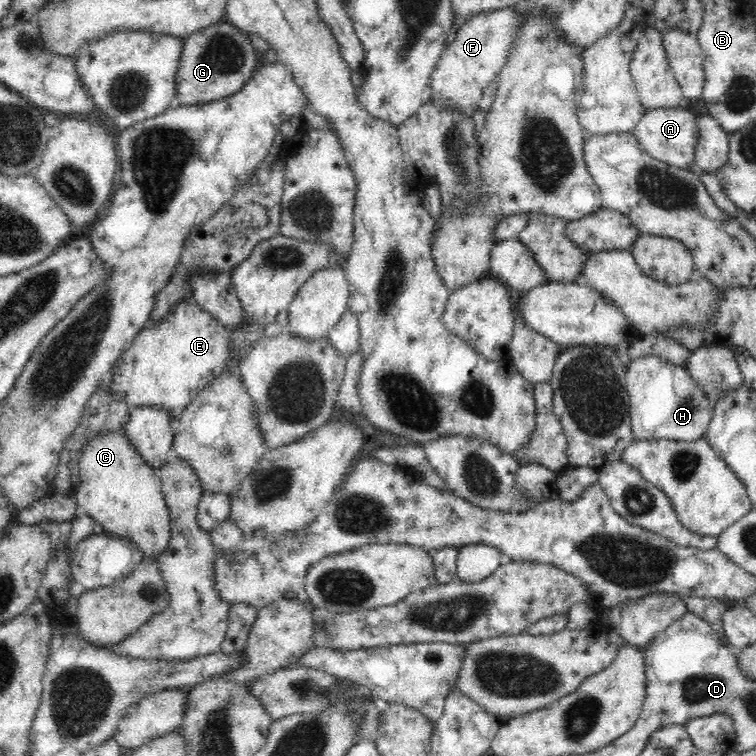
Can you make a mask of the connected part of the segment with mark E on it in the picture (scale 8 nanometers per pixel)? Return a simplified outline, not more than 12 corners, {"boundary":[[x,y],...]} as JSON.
{"boundary":[[180,302],[111,368],[131,407],[183,410],[232,364],[229,331]]}

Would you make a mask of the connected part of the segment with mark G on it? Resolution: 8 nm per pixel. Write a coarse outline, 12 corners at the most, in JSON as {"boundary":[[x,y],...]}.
{"boundary":[[218,22],[183,38],[177,106],[232,96],[261,55]]}

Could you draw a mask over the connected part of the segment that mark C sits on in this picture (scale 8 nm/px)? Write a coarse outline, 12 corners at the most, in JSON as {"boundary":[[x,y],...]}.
{"boundary":[[122,431],[90,436],[74,495],[143,561],[171,537],[160,477]]}

